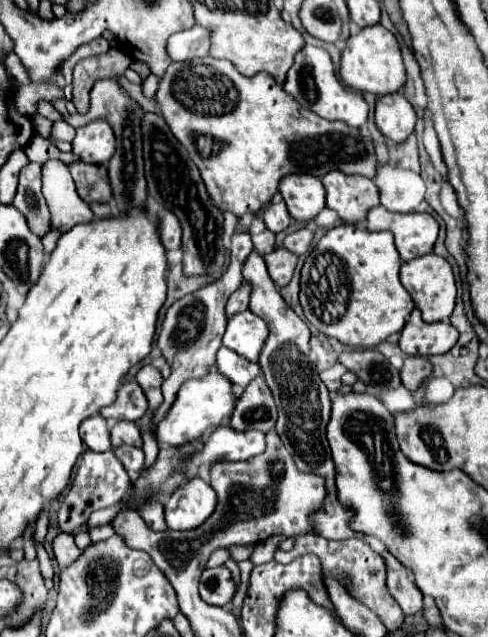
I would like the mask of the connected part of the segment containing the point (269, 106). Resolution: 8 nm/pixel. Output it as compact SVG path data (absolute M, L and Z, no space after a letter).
M204 56L188 62L172 62L160 80L156 100L172 134L186 146L190 158L198 166L214 204L236 216L244 216L246 212L256 214L268 200L272 200L278 182L288 174L310 172L312 176L322 178L322 174L330 170L340 170L344 174L374 178L382 164L374 154L372 140L362 138L358 128L346 126L346 122L330 122L310 110L302 110L302 106L298 106L298 102L294 102L270 74L258 72L252 78L242 76L228 60Z

